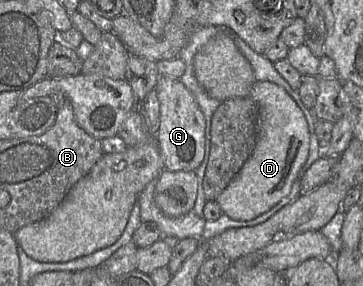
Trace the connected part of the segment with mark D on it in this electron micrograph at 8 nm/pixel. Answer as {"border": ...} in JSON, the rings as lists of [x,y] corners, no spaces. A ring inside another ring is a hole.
{"border":[[[256,81],[249,93],[258,106],[256,144],[237,175],[215,200],[221,211],[238,221],[248,221],[270,210],[288,196],[309,154],[306,118],[285,89],[270,81]]]}

